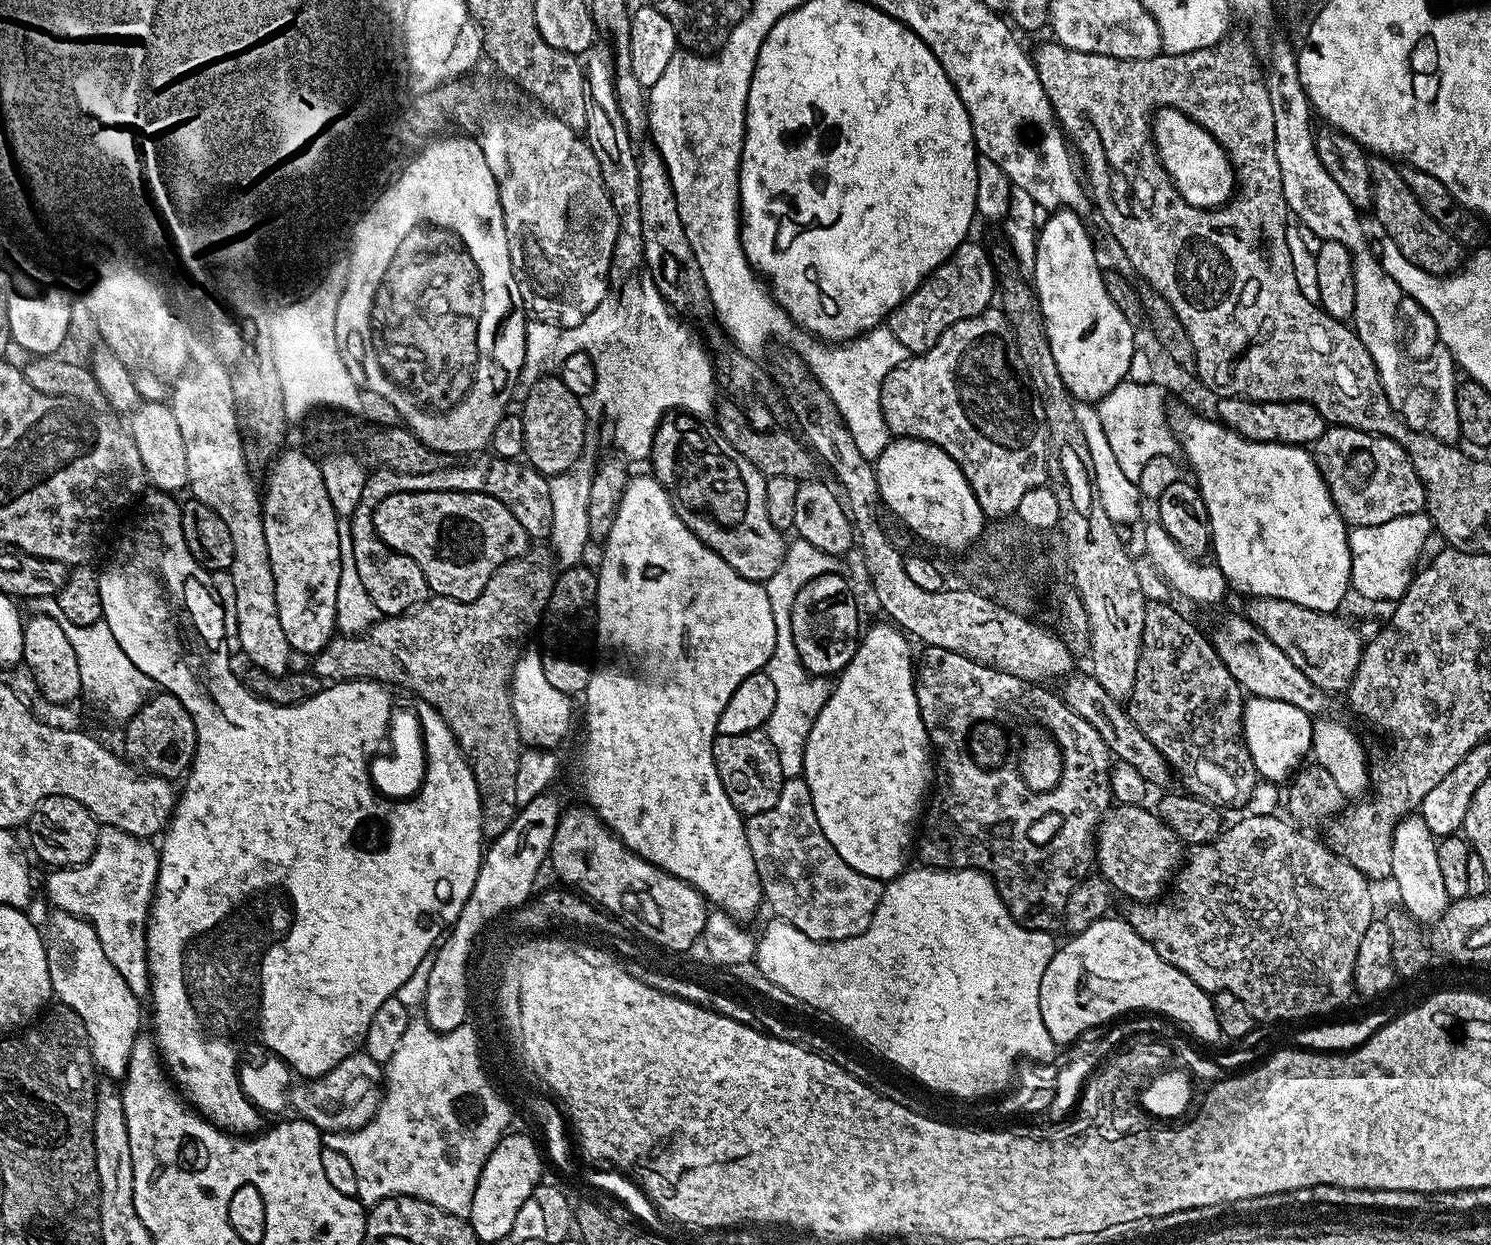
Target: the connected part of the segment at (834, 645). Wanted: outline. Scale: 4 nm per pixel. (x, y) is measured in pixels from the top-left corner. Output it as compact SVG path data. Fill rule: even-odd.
M827 572L802 586L794 598L792 633L798 658L809 676L832 678L843 672L860 646L860 608L852 588L840 572Z

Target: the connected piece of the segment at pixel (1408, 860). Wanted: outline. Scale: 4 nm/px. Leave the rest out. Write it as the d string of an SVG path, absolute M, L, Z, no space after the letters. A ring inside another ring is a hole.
M1408 814L1405 820L1396 820L1396 828L1392 831L1391 879L1396 880L1396 888L1400 891L1399 903L1414 919L1421 922L1439 920L1450 903L1438 867L1436 845L1437 841L1421 815Z

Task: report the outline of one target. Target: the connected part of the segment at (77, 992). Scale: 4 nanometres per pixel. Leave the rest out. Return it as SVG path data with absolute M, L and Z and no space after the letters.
M53 911L52 940L47 945L50 982L55 999L61 1005L69 1007L82 1018L88 1037L92 1040L92 1059L96 1067L104 1072L109 1081L123 1081L128 1072L130 1050L137 1036L141 1035L140 1004L141 997L136 996L126 986L122 974L106 958L98 934L87 920L71 916L69 912Z

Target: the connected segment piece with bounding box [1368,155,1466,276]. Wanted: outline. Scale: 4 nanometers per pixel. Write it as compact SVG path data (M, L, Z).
M1373 155L1368 165L1372 179L1371 211L1376 212L1376 220L1384 231L1383 235L1392 240L1394 246L1402 250L1402 255L1414 262L1414 266L1430 274L1446 276L1457 271L1466 256L1465 245L1451 236L1438 222L1434 222L1434 218L1430 218L1430 214L1422 210L1422 206L1418 206L1418 198L1410 194L1410 186L1406 186L1406 182L1400 177L1400 168L1391 159Z

